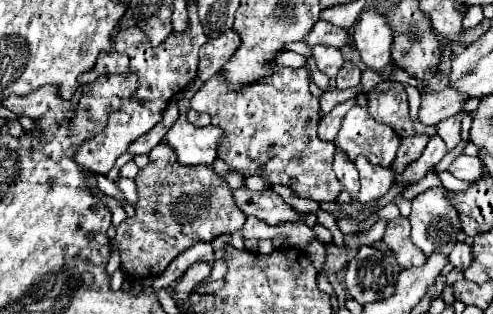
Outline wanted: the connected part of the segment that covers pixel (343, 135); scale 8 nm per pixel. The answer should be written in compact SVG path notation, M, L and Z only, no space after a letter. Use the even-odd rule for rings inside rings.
M354 105L344 117L334 145L348 153L348 161L364 155L370 163L386 167L394 161L400 141L400 135L390 125L372 119L368 107Z

